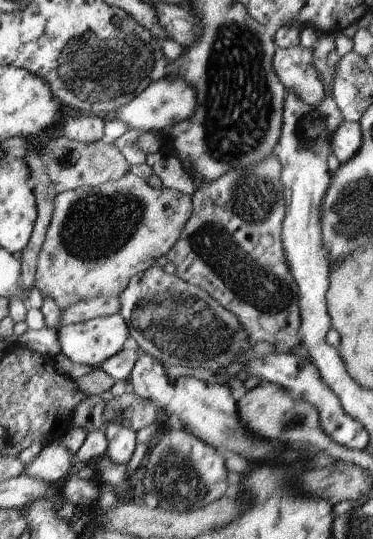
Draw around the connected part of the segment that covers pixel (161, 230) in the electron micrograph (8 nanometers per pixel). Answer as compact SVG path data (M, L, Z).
M130 172L117 180L90 187L57 192L53 201L53 212L36 262L33 285L41 297L50 297L57 308L70 303L97 297L117 298L133 275L155 266L157 259L165 256L181 236L185 223L192 215L190 195L165 188L149 187L147 182Z

